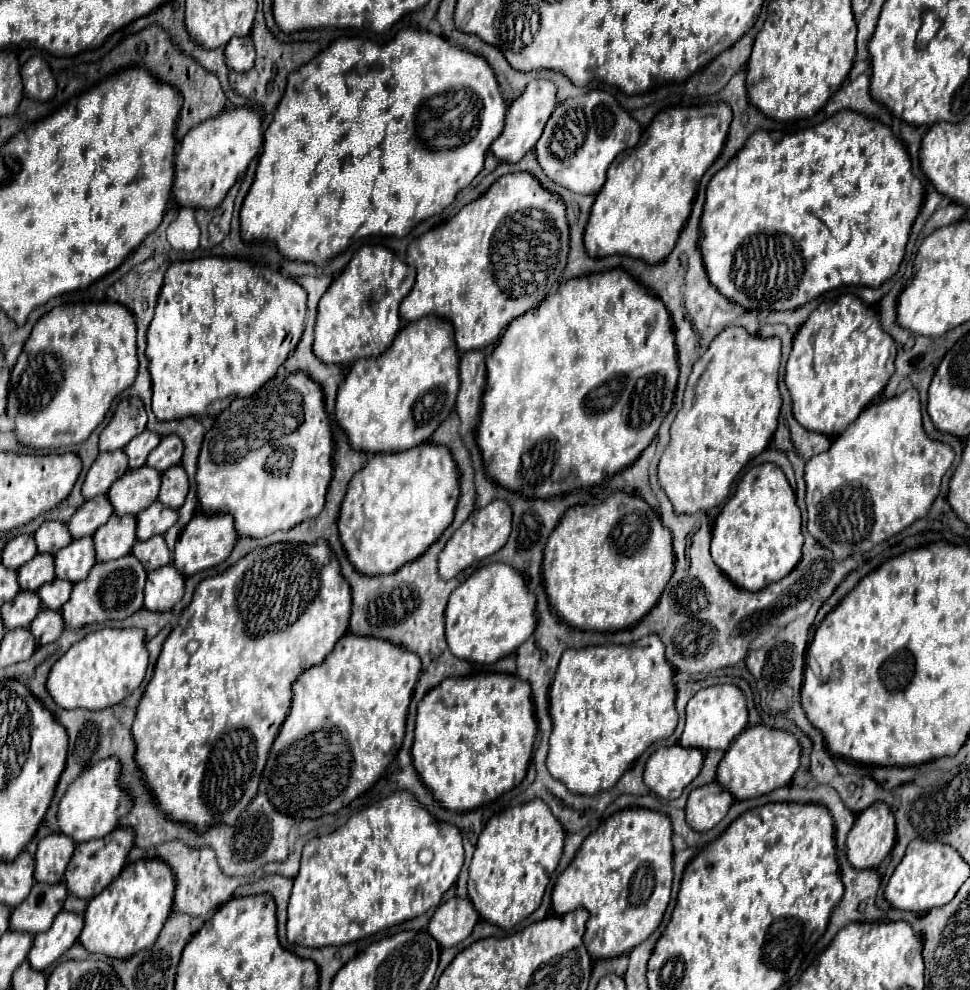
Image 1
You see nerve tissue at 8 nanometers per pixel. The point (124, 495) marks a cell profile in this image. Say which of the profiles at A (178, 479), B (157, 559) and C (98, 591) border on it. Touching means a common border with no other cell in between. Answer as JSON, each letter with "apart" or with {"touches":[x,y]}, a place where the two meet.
{"A":{"touches":[159,486]},"B":"apart","C":"apart"}

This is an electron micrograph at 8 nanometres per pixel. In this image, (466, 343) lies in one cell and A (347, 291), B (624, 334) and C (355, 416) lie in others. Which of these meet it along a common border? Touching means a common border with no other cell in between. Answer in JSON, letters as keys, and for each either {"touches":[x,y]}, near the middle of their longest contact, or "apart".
{"A":{"touches":[410,290]},"B":{"touches":[527,311]},"C":{"touches":[443,320]}}

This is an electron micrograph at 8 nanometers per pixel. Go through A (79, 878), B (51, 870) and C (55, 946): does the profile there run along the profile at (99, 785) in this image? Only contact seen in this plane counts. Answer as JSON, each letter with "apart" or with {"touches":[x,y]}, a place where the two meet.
{"A":{"touches":[98,838]},"B":{"touches":[67,836]},"C":"apart"}

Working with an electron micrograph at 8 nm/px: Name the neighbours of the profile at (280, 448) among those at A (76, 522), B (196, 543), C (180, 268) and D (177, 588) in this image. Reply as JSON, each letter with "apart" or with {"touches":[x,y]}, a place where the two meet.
{"A":"apart","B":{"touches":[222,513]},"C":{"touches":[246,396]},"D":"apart"}

